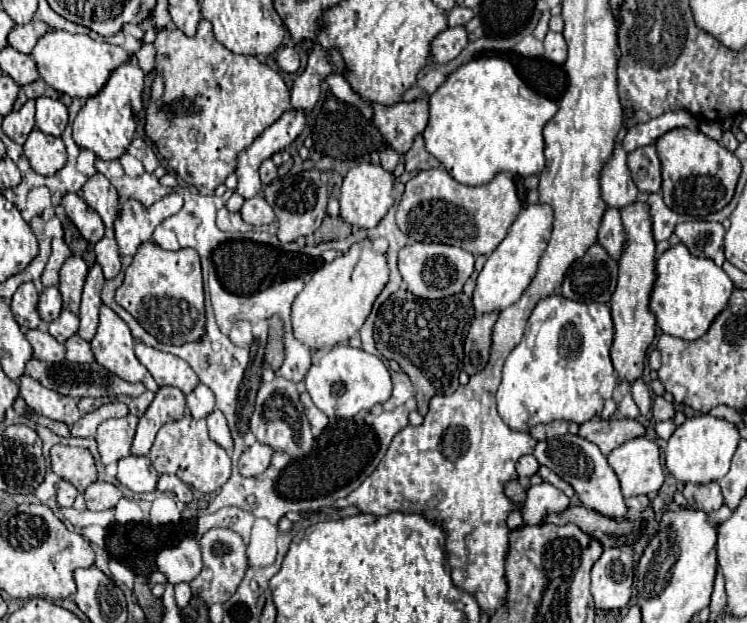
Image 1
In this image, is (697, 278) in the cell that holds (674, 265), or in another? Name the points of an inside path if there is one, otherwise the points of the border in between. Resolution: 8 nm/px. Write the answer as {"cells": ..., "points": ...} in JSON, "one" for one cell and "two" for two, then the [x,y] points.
{"cells":"one","points":[[685,270]]}

